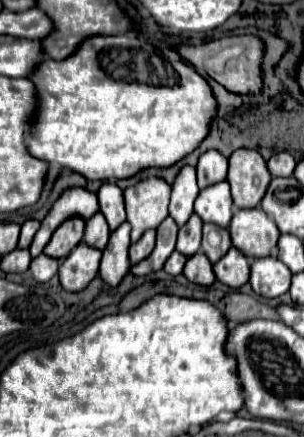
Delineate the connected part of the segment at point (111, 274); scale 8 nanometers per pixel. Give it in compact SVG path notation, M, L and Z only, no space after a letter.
M127 221L121 223L115 231L111 231L109 245L103 249L99 277L111 287L119 285L123 275L131 267L129 257L127 257L127 249L129 249L129 243L131 243L129 241L129 231L131 231L131 225Z

